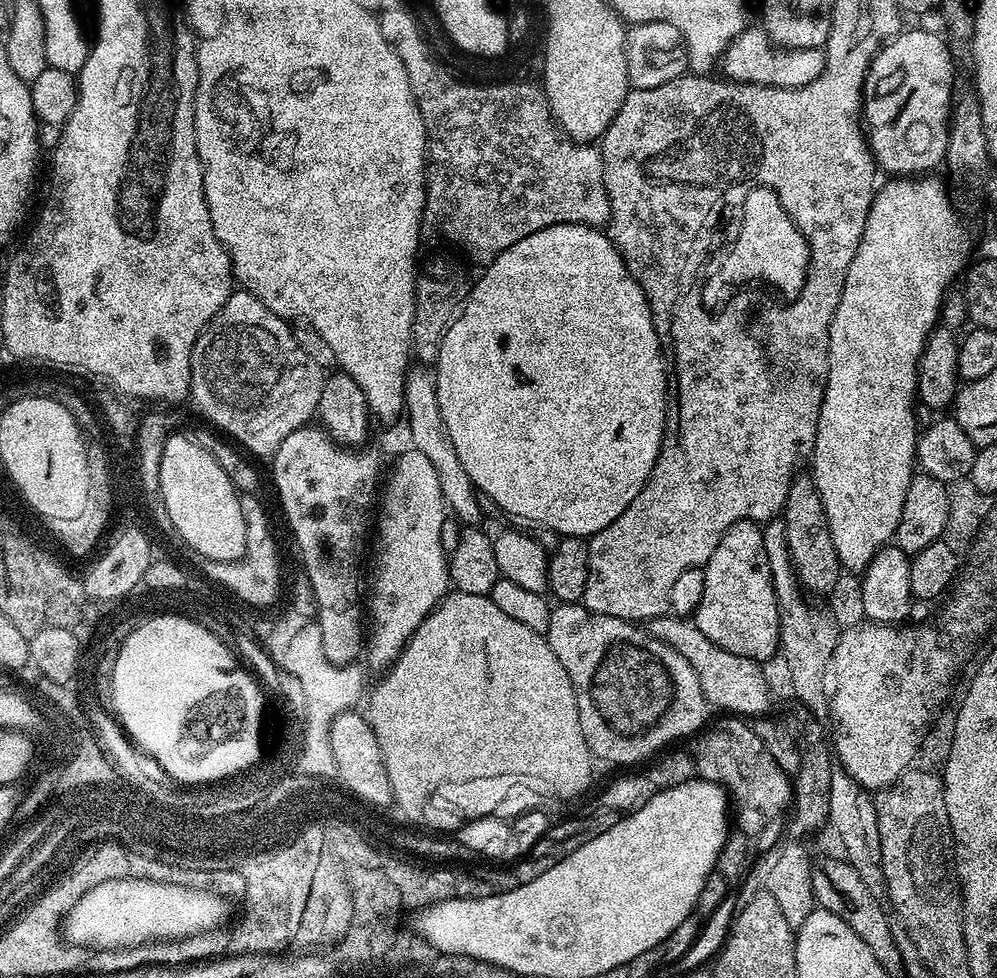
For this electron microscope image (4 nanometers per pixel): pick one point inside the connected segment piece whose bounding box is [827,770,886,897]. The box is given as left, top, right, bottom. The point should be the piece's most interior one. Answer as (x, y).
(852, 813)

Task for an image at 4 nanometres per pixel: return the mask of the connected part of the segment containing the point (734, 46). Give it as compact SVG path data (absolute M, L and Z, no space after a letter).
M749 26L732 40L720 59L720 70L733 83L766 85L773 88L801 88L817 80L825 70L825 54L818 48L782 48L772 43L760 26Z

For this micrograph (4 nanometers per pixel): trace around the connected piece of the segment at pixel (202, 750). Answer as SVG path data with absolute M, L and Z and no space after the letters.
M164 618L157 624L146 625L143 630L135 629L122 640L117 655L120 658L120 664L116 664L114 703L122 713L119 723L124 731L135 735L141 752L149 751L153 754L153 759L172 780L183 785L187 780L208 780L208 776L224 776L224 772L232 772L232 768L244 768L244 764L248 764L248 760L256 756L256 724L260 724L260 696L256 696L256 688L248 684L246 673L235 662L228 660L228 648L216 646L212 635L208 632L200 632L200 628L196 628L196 620Z

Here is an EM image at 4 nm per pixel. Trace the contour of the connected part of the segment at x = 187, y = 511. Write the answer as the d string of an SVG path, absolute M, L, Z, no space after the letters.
M173 434L165 442L160 457L159 499L164 499L164 508L168 511L168 520L176 527L176 532L205 560L238 560L246 550L246 520L242 518L240 505L241 493L232 479L214 462L202 446L198 446L187 435Z

